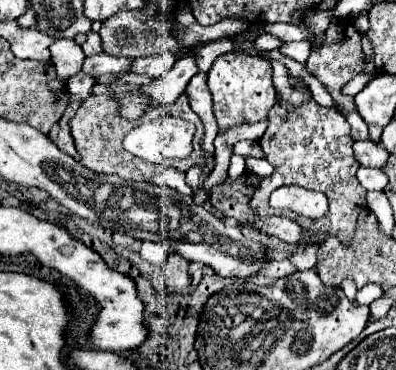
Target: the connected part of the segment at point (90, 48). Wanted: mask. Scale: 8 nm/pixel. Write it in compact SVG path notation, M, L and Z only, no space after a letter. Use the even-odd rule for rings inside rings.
M89 32L87 34L87 40L85 44L81 46L85 56L91 56L91 54L103 54L103 46L101 46L101 36L95 34L95 32Z

